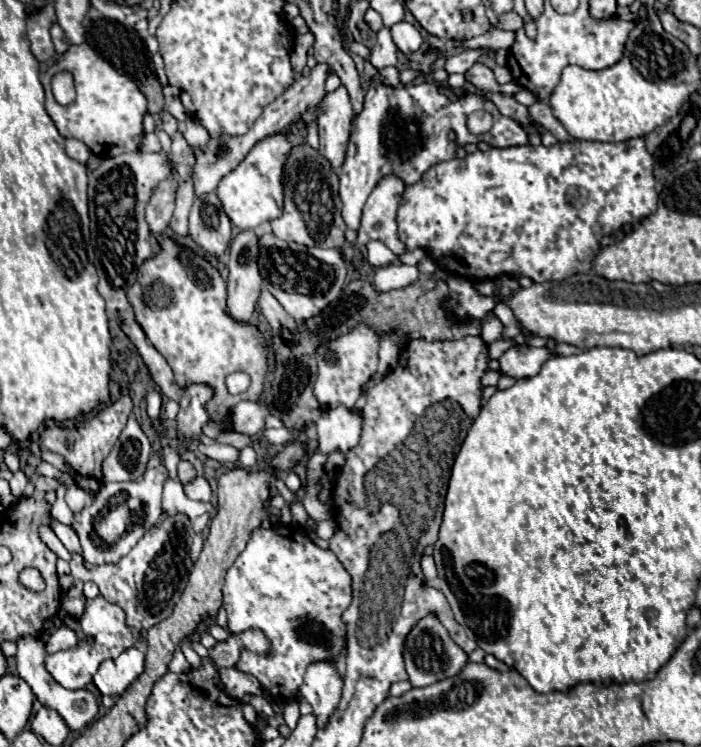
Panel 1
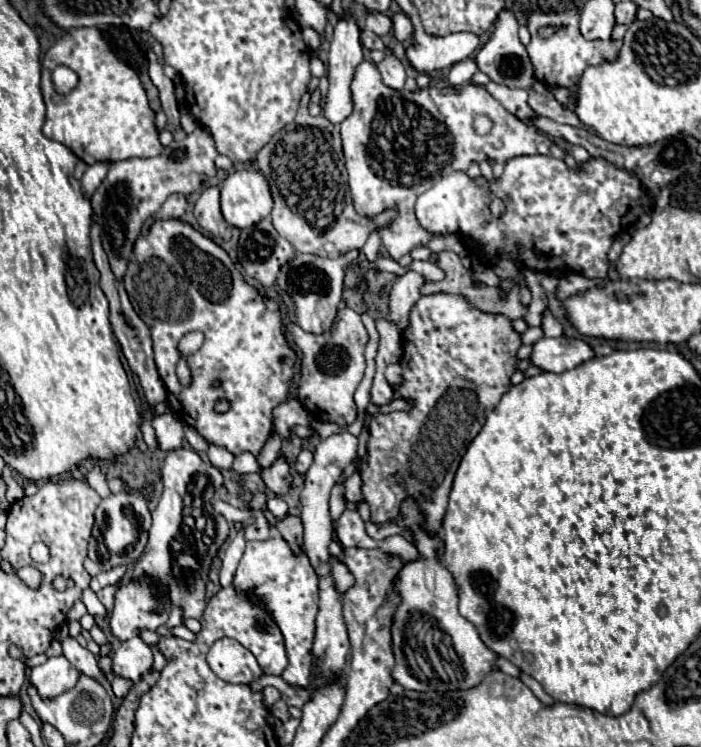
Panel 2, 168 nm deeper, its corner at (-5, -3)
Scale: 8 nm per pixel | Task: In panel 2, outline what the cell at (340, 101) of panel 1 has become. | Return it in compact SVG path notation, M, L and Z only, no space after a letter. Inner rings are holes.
M343 16L339 18L333 40L331 40L331 50L329 50L329 62L327 62L327 78L329 78L329 94L327 94L327 108L323 116L327 116L333 124L341 124L345 116L353 110L353 102L349 100L349 80L353 80L353 68L363 60L363 46L359 42L359 26L353 16Z

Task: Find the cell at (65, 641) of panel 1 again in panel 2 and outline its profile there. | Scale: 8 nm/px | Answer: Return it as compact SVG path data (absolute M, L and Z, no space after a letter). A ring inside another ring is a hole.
M67 636L67 638L61 642L61 646L63 646L65 658L67 658L79 672L83 672L83 674L87 674L87 676L91 676L91 678L95 678L95 680L103 680L103 672L101 672L101 668L99 668L99 664L97 664L97 658L95 658L87 648L83 648L75 638Z

